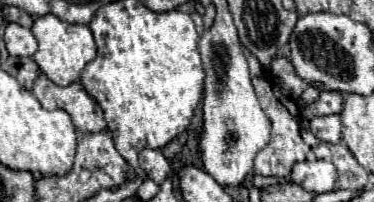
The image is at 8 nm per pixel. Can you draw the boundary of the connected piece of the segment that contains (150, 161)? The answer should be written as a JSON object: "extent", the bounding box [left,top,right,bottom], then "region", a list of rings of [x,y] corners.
{"extent":[140,148,172,184],"region":[[[146,148],[146,150],[140,152],[140,168],[156,184],[162,184],[166,180],[168,172],[172,170],[170,162],[162,156],[162,152],[160,150],[152,150],[152,148]]]}

